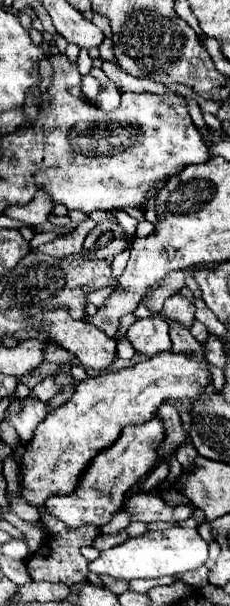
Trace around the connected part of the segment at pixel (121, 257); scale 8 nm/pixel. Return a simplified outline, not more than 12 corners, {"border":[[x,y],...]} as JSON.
{"border":[[130,245],[126,251],[113,258],[111,273],[117,279],[124,272],[130,257]]}

